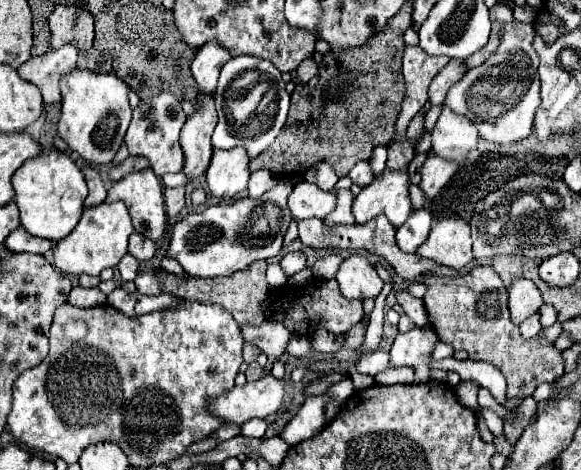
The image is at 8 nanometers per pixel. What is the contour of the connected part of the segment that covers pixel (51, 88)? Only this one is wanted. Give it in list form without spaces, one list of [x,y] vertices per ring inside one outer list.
[[[67,44],[61,50],[49,50],[43,56],[29,58],[25,64],[17,68],[19,76],[43,92],[45,104],[61,102],[59,80],[75,68],[77,62],[77,46]]]

